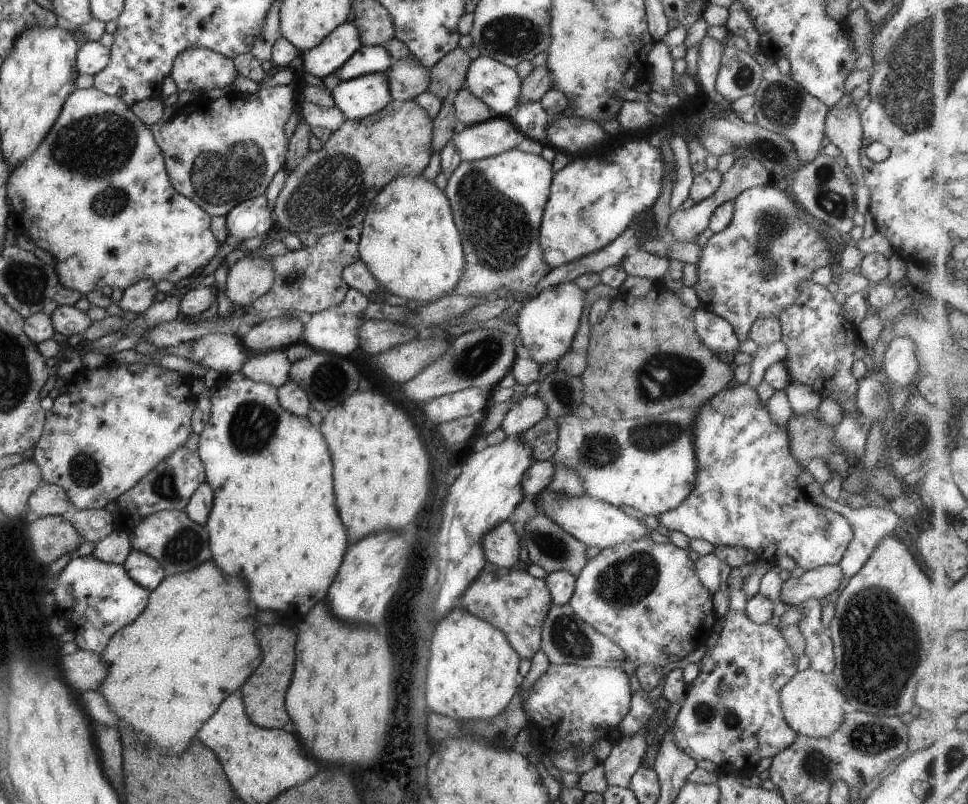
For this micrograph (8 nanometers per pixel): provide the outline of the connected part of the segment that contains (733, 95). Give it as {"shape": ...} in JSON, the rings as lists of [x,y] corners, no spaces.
{"shape":[[[725,45],[716,79],[716,90],[730,102],[744,95],[754,95],[763,70],[755,55]]]}

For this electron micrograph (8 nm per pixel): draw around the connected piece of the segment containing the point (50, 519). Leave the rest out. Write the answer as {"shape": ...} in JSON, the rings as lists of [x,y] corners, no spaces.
{"shape":[[[62,515],[39,517],[29,523],[27,532],[36,558],[48,566],[64,554],[74,555],[80,546],[81,534]]]}

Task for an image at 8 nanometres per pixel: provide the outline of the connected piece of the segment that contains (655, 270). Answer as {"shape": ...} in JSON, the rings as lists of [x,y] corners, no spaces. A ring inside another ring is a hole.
{"shape":[[[638,249],[626,255],[620,265],[628,275],[645,276],[653,280],[665,282],[668,279],[668,265],[670,259],[657,257],[648,250]]]}

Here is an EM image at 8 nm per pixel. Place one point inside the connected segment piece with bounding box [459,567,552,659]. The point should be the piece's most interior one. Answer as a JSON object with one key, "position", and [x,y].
{"position":[516,602]}

